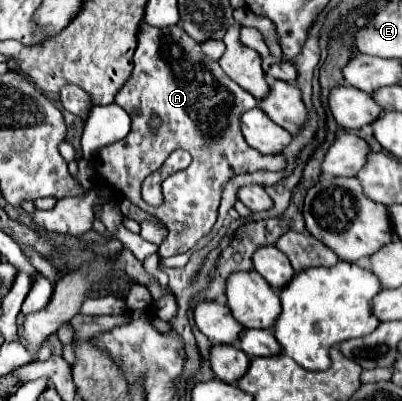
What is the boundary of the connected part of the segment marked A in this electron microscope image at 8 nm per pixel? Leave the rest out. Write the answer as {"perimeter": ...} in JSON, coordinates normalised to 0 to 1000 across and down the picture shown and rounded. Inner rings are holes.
{"perimeter":[[[348,60],[333,175],[289,234],[289,259],[323,284],[328,324],[313,344],[249,374],[239,424],[294,484],[413,554],[418,608],[393,618],[398,643],[473,623],[527,574],[552,464],[577,439],[637,424],[701,424],[711,414],[706,389],[657,389],[612,359],[597,329],[597,284],[632,269],[642,249],[572,200],[537,150],[502,135],[498,110],[453,65],[383,70]],[[378,289],[398,294],[398,319],[388,324],[373,319]],[[438,369],[463,369],[478,384],[478,409],[408,449],[408,504],[398,514],[368,514],[348,489],[353,449],[393,424]]]}

